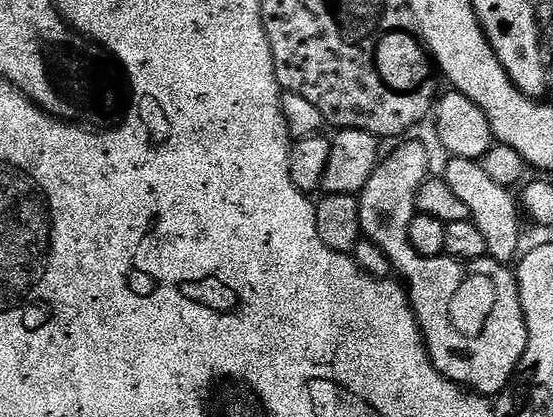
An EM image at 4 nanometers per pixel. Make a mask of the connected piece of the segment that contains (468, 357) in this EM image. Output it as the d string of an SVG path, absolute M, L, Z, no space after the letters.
M406 141L398 145L394 153L381 158L372 171L368 183L358 197L362 236L376 243L388 255L390 268L404 282L410 299L410 306L422 329L426 349L434 366L450 381L490 399L502 392L518 372L518 364L526 346L526 320L522 314L522 300L518 294L518 279L500 261L483 259L480 261L455 261L449 255L440 257L421 257L408 239L408 227L412 227L415 215L414 197L418 189L431 176L430 153L422 141Z

